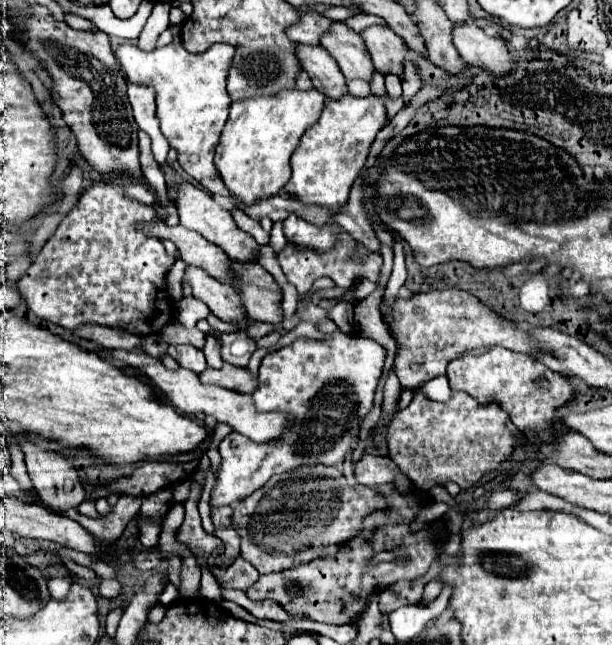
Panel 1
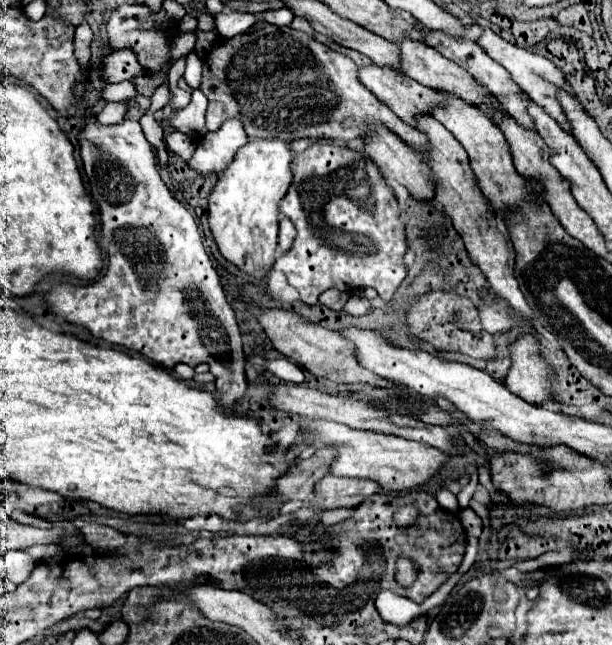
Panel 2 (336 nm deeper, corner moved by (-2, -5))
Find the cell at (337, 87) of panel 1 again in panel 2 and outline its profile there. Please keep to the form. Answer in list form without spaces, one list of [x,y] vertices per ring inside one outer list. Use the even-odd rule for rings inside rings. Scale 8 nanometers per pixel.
[[[379,128],[365,140],[365,154],[379,166],[387,182],[395,180],[403,184],[417,202],[433,202],[433,184],[429,184],[425,164],[421,164],[421,160],[417,160],[417,152],[397,140],[393,132]]]

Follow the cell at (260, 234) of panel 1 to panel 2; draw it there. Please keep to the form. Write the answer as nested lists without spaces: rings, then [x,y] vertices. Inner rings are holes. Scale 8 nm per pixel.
[[[313,142],[307,150],[303,150],[303,154],[295,154],[293,182],[279,208],[287,218],[293,220],[297,228],[297,238],[293,248],[279,256],[273,268],[281,270],[287,276],[287,282],[297,288],[301,302],[315,306],[317,296],[329,288],[349,292],[367,286],[375,288],[385,302],[393,298],[395,290],[407,276],[407,268],[403,262],[403,256],[407,252],[407,236],[399,218],[395,192],[391,186],[387,186],[379,168],[367,154],[351,150],[347,146],[339,146],[335,142]]]

